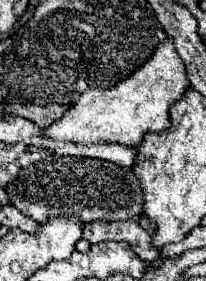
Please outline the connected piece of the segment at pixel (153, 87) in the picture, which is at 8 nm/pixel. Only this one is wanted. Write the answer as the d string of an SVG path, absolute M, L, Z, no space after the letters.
M172 39L162 41L150 59L138 71L134 71L128 79L114 85L106 91L90 89L82 93L74 105L70 105L68 113L52 123L48 129L42 129L44 135L58 141L72 141L82 145L92 143L120 143L120 145L138 145L142 143L142 135L148 131L166 131L170 127L170 107L190 85L186 77L186 65L180 55L174 51Z

